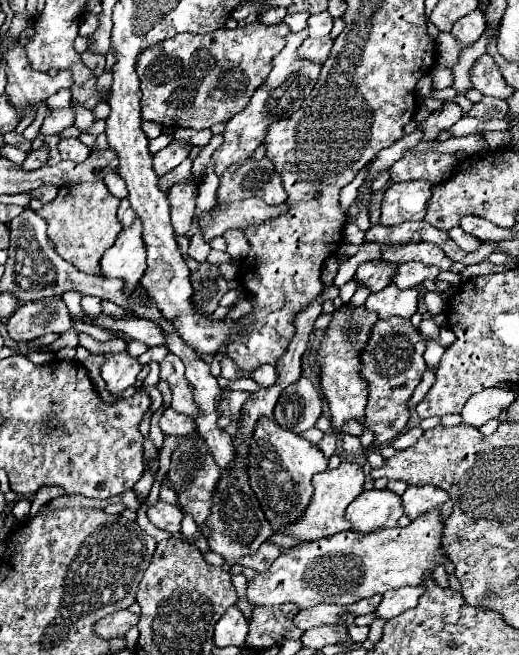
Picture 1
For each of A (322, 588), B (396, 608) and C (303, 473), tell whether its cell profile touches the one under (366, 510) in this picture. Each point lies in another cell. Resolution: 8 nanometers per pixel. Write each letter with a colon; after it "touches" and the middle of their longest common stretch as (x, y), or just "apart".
A: touches (372, 531)
B: apart
C: apart

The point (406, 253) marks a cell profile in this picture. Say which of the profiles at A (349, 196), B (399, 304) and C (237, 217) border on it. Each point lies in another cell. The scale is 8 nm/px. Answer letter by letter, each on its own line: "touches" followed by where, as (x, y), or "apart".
A: apart
B: apart
C: apart

